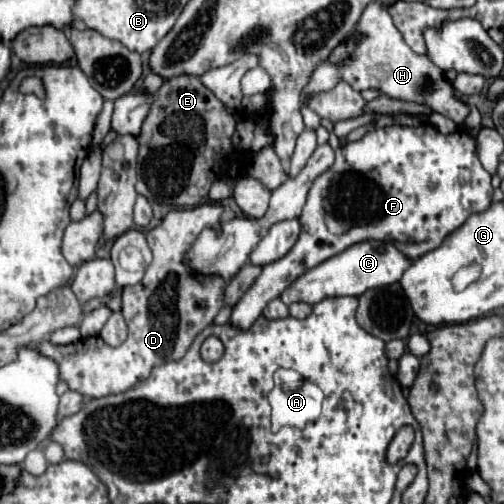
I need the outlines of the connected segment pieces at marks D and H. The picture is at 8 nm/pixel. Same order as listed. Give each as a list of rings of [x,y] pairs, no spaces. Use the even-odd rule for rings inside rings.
[[[217,203],[201,205],[197,209],[177,209],[169,211],[165,219],[147,233],[153,261],[147,267],[143,279],[137,285],[123,287],[121,295],[123,307],[129,307],[129,337],[123,345],[109,347],[99,337],[87,337],[71,345],[53,345],[45,341],[37,347],[41,355],[53,359],[59,365],[61,381],[65,381],[71,391],[81,391],[85,397],[121,393],[147,379],[153,367],[167,361],[177,361],[185,355],[193,339],[207,325],[211,325],[213,317],[223,307],[221,297],[225,283],[219,277],[203,279],[191,275],[181,263],[181,257],[203,227],[217,227],[223,217],[225,209]]]
[[[383,3],[367,5],[355,31],[351,33],[351,37],[357,43],[355,53],[341,65],[323,63],[321,67],[317,67],[317,71],[313,71],[309,83],[301,91],[301,105],[307,105],[313,95],[333,89],[339,81],[347,81],[351,87],[357,87],[357,89],[373,87],[393,99],[425,103],[433,111],[453,119],[457,125],[463,123],[463,119],[469,113],[469,107],[455,95],[455,91],[453,91],[451,83],[445,79],[443,71],[427,55],[415,55],[409,49],[409,45],[403,41],[401,33],[395,29],[391,15],[383,9]],[[361,33],[365,35],[363,39],[361,39]]]

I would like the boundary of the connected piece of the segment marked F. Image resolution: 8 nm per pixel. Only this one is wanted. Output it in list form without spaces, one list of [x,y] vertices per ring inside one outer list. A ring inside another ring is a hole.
[[[389,125],[367,133],[359,141],[339,147],[335,151],[335,163],[331,169],[321,173],[309,189],[307,203],[299,215],[301,235],[297,243],[285,257],[263,267],[257,283],[253,283],[253,287],[249,287],[249,291],[235,303],[227,323],[247,331],[261,317],[267,303],[279,297],[289,283],[355,243],[371,239],[405,243],[405,255],[409,259],[417,259],[423,253],[439,247],[457,227],[465,223],[465,219],[469,219],[469,215],[481,213],[491,205],[491,175],[483,169],[475,151],[475,139],[463,127],[459,127],[455,133],[443,135],[433,125]]]

